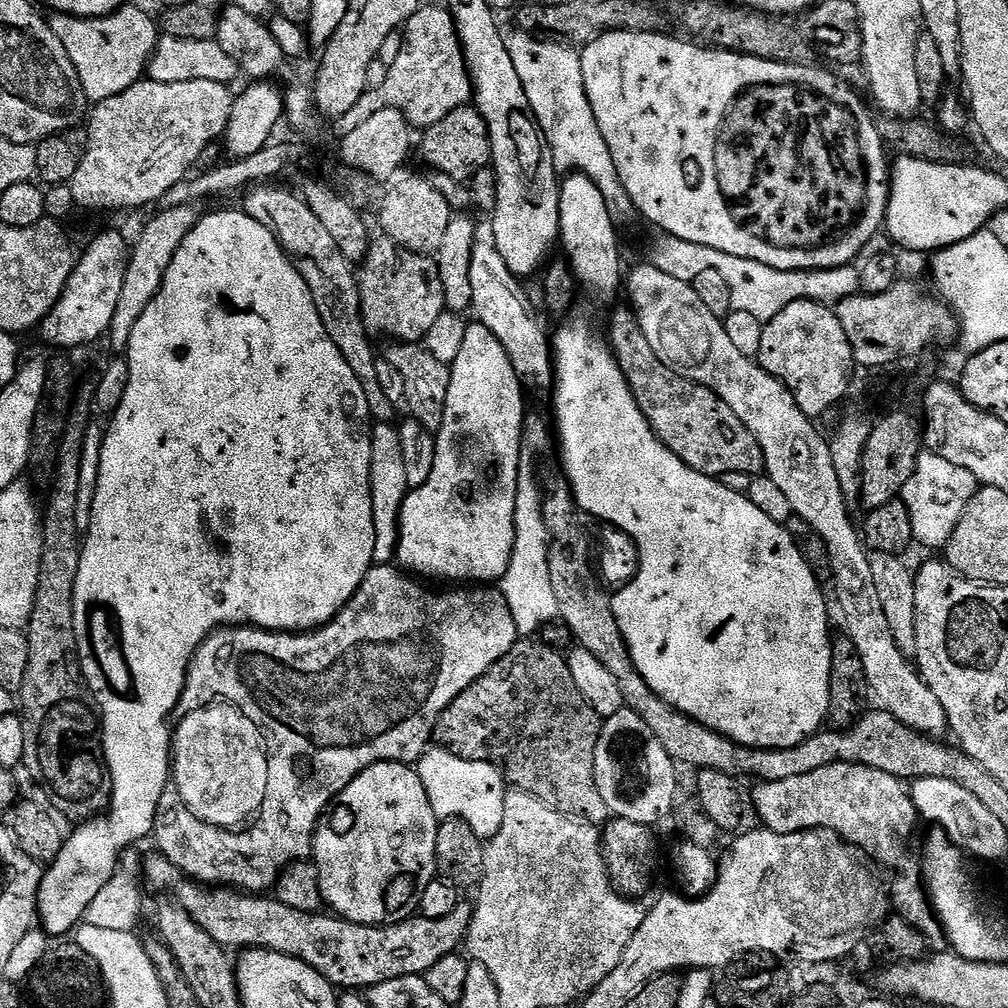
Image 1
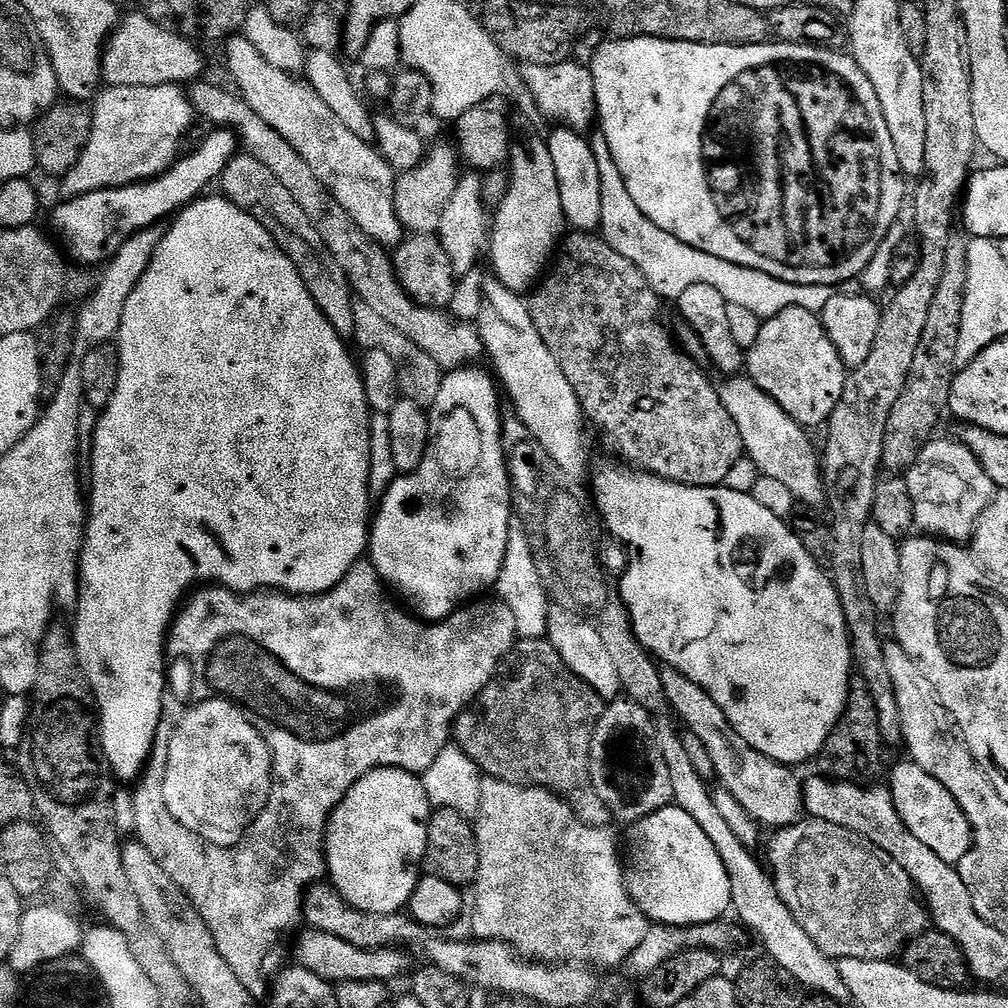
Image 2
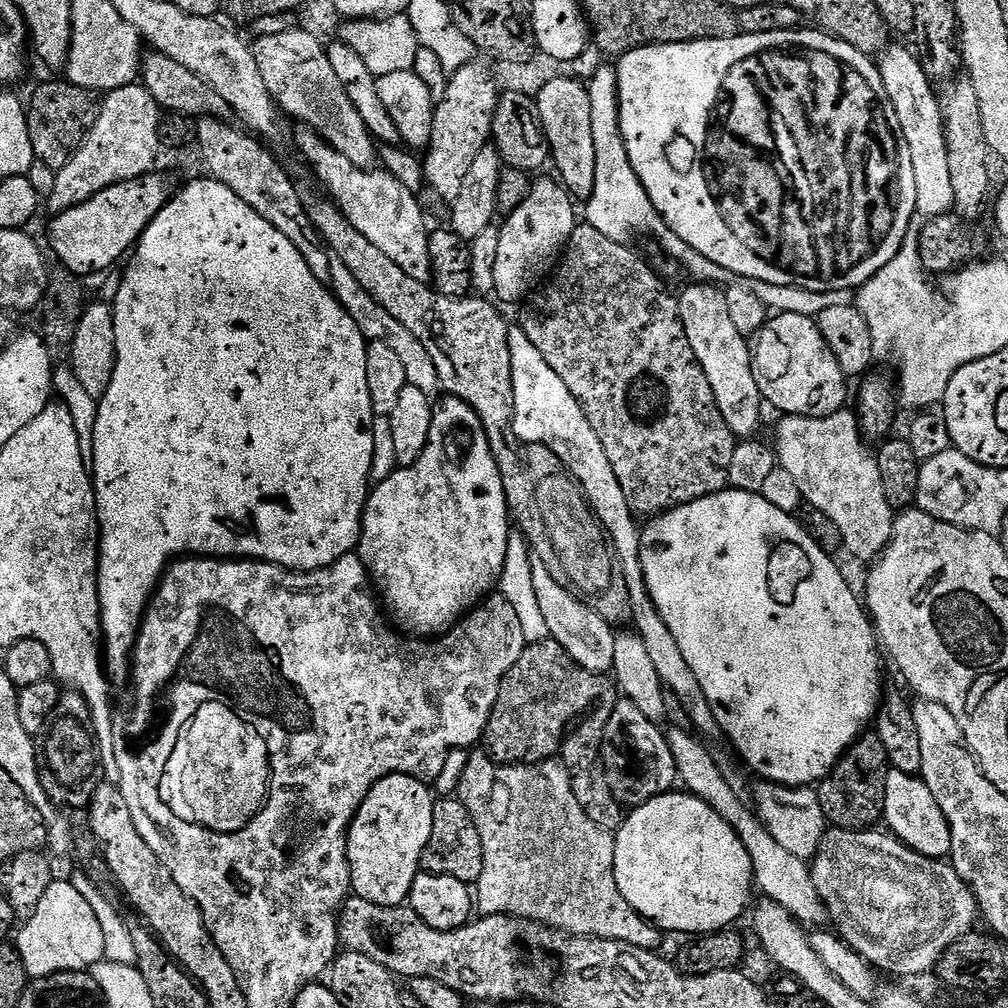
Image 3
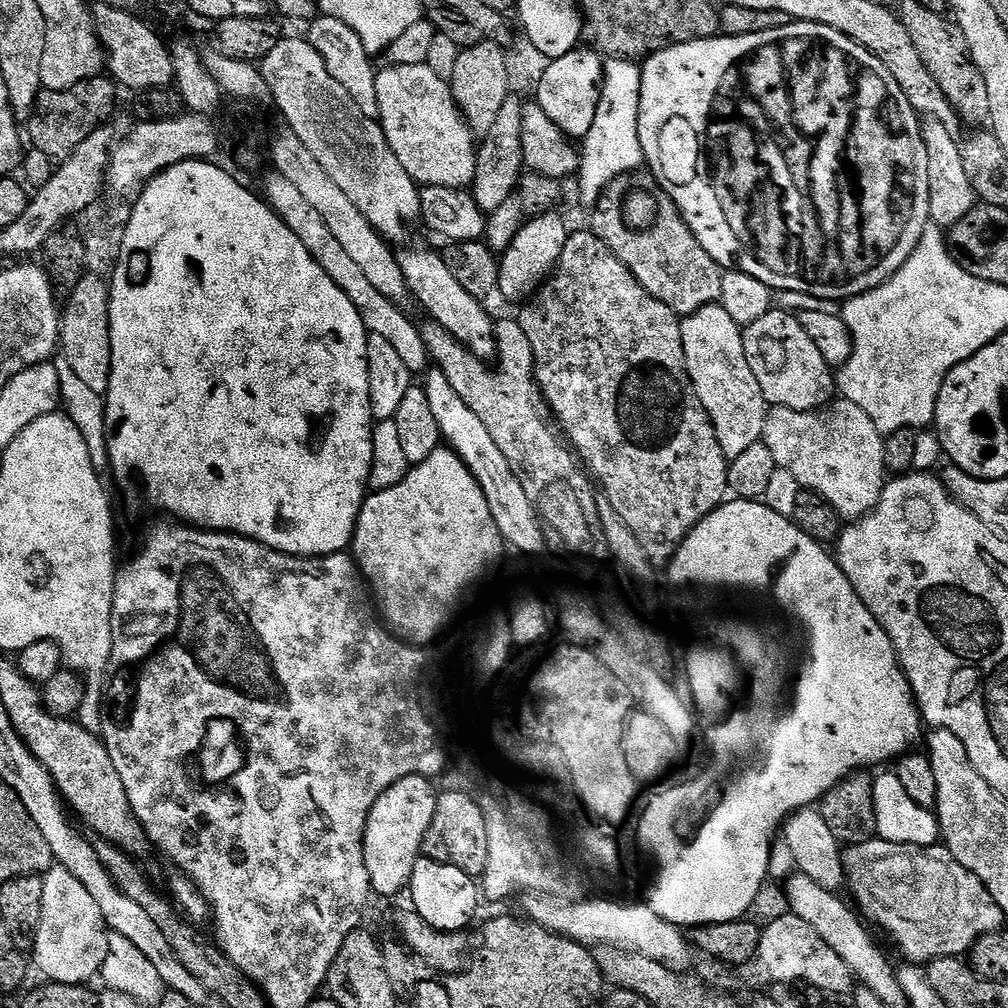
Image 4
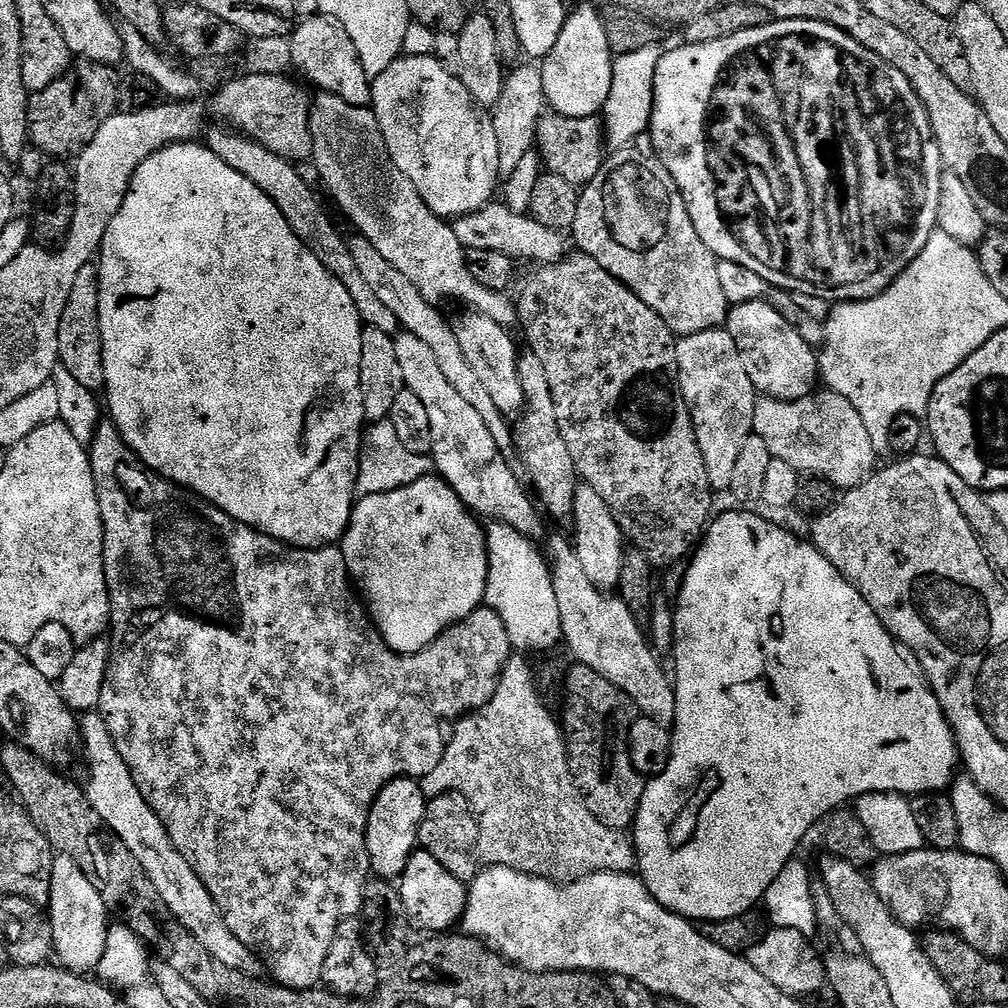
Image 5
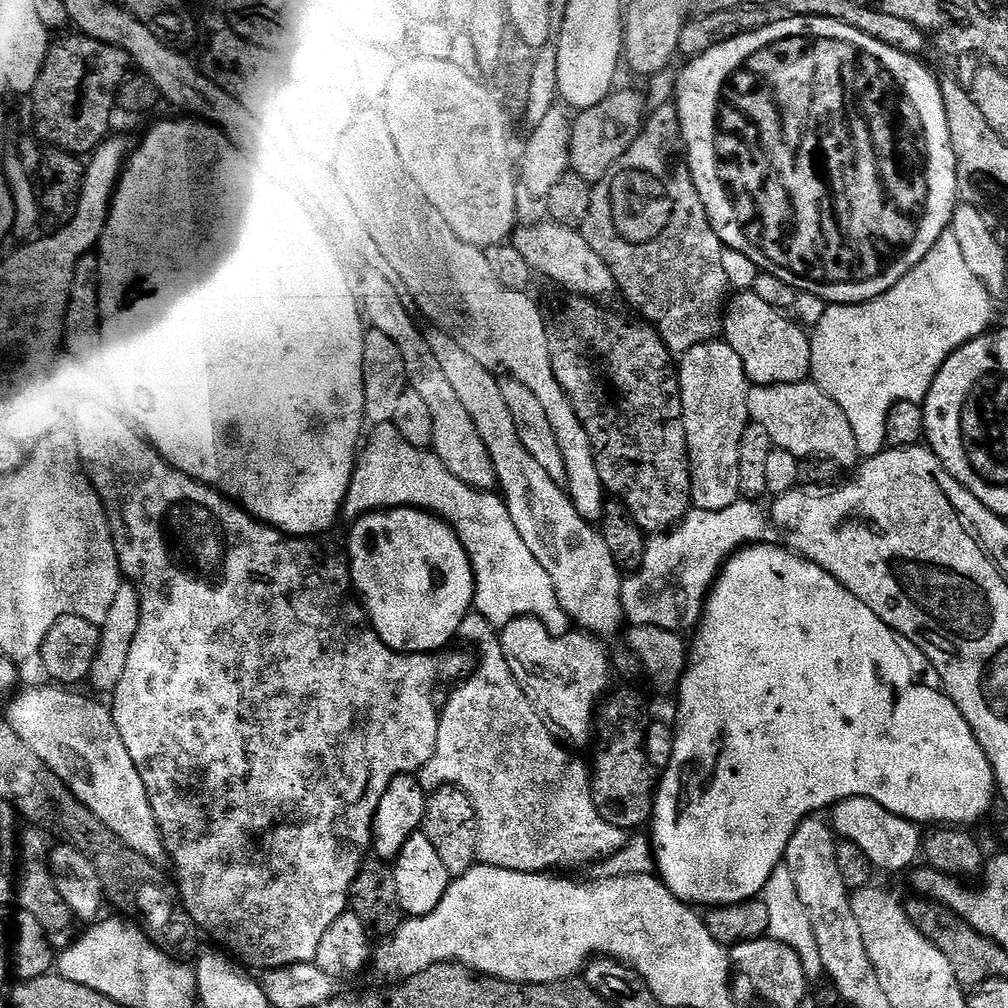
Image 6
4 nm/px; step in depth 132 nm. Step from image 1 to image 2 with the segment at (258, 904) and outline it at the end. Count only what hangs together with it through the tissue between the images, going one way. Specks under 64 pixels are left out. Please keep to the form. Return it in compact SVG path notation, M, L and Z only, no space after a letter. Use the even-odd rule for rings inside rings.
M315 930L301 931L296 942L296 948L294 944L295 963L301 968L318 974L318 978L327 980L333 986L346 982L362 982L363 984L393 982L392 980L398 979L399 976L406 975L407 977L413 971L413 957L399 948L366 950L358 946L350 946L350 942L342 942L342 938L334 938L334 934Z

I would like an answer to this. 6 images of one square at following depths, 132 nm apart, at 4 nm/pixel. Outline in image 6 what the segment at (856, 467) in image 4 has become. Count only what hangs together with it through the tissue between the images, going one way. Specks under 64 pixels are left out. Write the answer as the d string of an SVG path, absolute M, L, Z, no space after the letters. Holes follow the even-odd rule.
M758 384L749 387L748 414L751 423L763 426L766 434L770 434L775 447L797 458L832 460L844 470L851 469L861 459L858 442L854 438L854 430L850 430L850 422L846 422L846 414L842 414L838 402L831 400L817 384Z

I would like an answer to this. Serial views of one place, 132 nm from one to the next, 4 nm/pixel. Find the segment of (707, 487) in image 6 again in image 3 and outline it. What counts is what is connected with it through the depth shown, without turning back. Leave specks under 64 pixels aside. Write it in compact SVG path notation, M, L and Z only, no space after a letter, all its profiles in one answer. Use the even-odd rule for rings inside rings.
M696 282L684 293L679 293L680 321L686 330L686 338L690 338L690 350L694 350L694 358L702 366L706 374L706 382L710 382L710 390L714 392L714 402L730 430L737 438L752 438L757 435L756 427L760 424L760 404L762 397L758 390L758 382L754 382L752 369L752 349L749 341L734 327L730 319L730 309L726 306L724 292L715 283Z

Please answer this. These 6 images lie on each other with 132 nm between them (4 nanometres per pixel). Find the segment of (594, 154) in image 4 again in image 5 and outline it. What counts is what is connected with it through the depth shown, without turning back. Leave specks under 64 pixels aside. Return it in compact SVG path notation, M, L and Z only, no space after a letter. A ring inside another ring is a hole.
M676 32L668 37L665 35L655 44L619 56L613 61L611 90L602 113L604 130L608 132L611 149L622 150L629 147L637 137L649 129L653 110L653 82L658 62L670 50L680 49L682 44L683 35Z

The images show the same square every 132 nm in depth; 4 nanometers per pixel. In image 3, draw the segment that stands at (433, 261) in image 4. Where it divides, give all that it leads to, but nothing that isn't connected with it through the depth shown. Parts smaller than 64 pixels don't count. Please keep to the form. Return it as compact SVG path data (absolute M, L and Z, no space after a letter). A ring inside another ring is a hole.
M300 130L296 136L296 148L304 155L312 172L324 183L327 193L340 213L352 223L358 234L366 234L390 262L406 270L410 278L427 281L432 275L432 259L428 254L430 227L424 221L424 212L416 202L417 197L390 173L368 168L356 168L350 158L338 154L322 137L311 130Z

